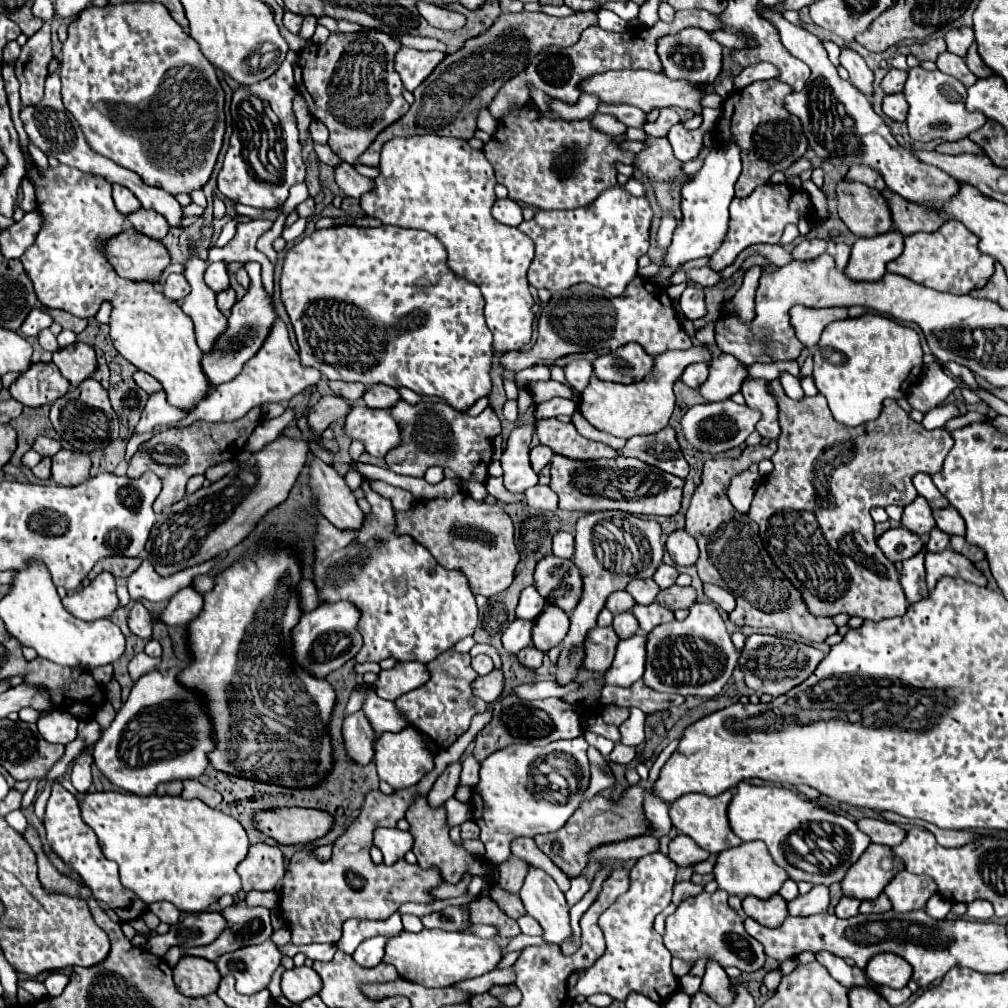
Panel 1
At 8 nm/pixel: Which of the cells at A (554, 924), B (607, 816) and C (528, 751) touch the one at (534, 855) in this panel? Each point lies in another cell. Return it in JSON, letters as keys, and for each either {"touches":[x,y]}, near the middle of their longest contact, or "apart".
{"A":{"touches":[550,876]},"B":{"touches":[551,859]},"C":{"touches":[517,838]}}

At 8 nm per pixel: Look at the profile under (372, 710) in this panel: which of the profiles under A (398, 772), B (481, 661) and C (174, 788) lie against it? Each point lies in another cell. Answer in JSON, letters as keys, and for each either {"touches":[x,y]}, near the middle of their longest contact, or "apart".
{"A":{"touches":[394,732]},"B":"apart","C":"apart"}

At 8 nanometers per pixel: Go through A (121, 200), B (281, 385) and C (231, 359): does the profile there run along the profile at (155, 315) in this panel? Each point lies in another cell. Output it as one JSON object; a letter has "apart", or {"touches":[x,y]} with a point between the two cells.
{"A":{"touches":[115,204]},"B":{"touches":[199,402]},"C":{"touches":[204,372]}}

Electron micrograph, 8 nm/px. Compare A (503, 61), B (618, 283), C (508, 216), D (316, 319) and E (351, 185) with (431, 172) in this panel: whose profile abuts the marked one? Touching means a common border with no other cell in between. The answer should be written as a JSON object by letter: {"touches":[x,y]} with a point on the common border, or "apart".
{"A":{"touches":[418,135]},"B":{"touches":[534,252]},"C":{"touches":[497,219]},"D":{"touches":[454,272]},"E":{"touches":[369,190]}}

